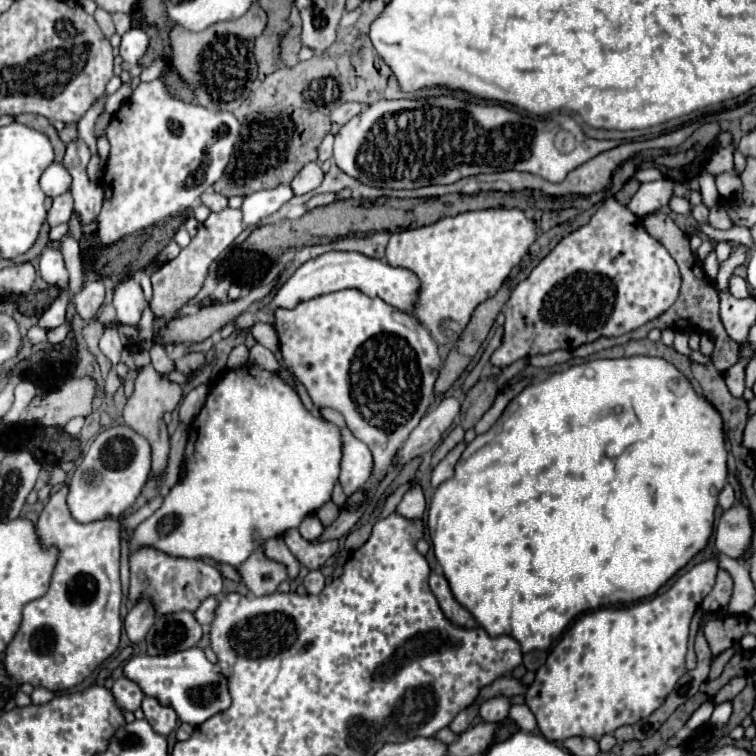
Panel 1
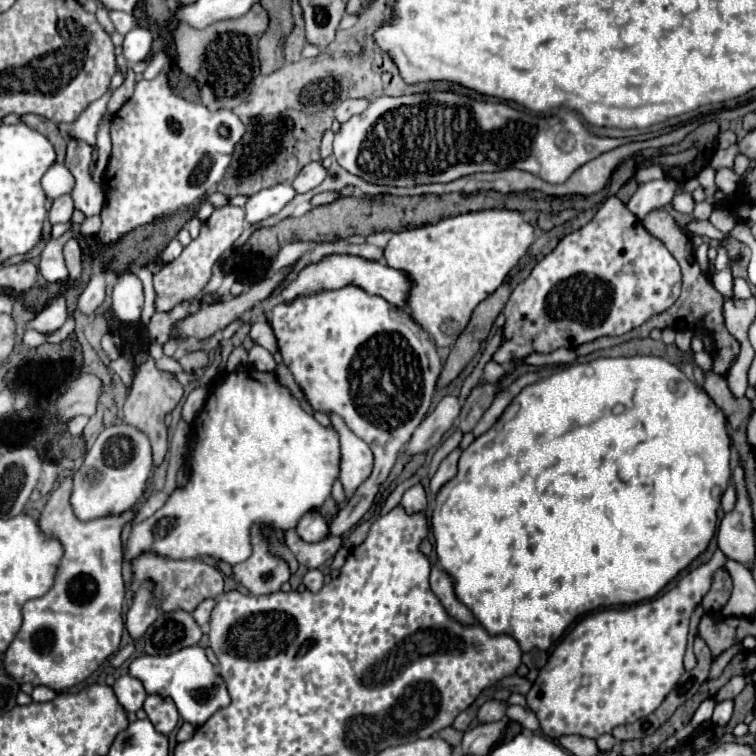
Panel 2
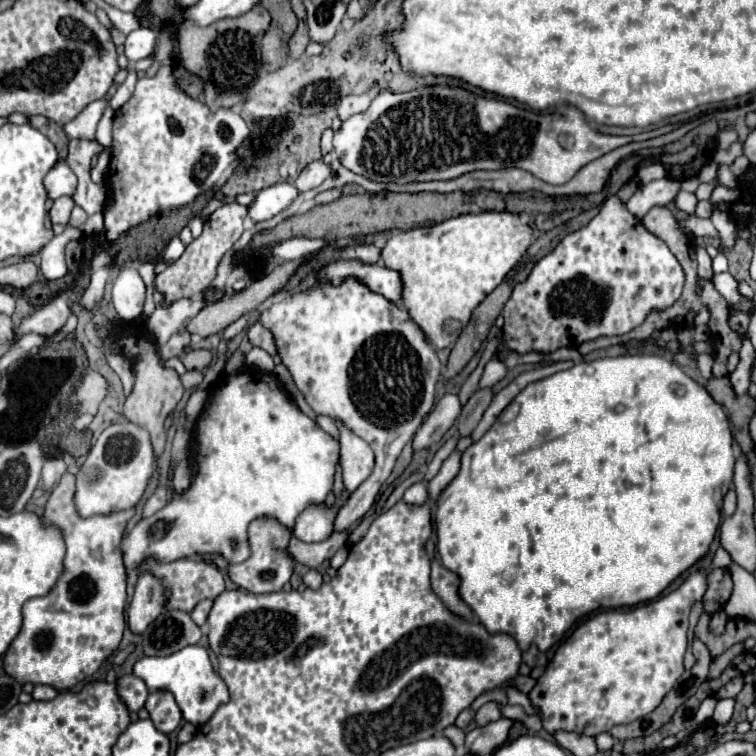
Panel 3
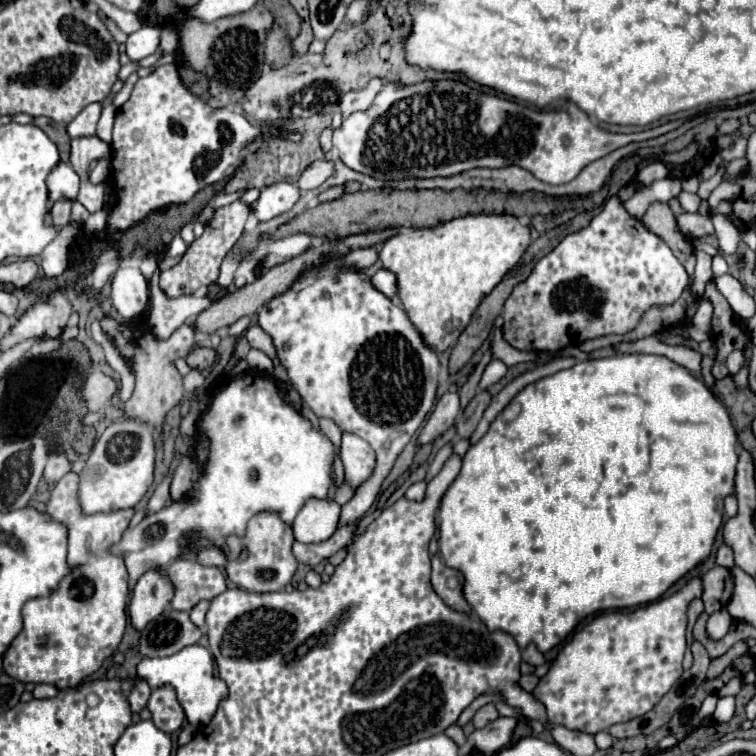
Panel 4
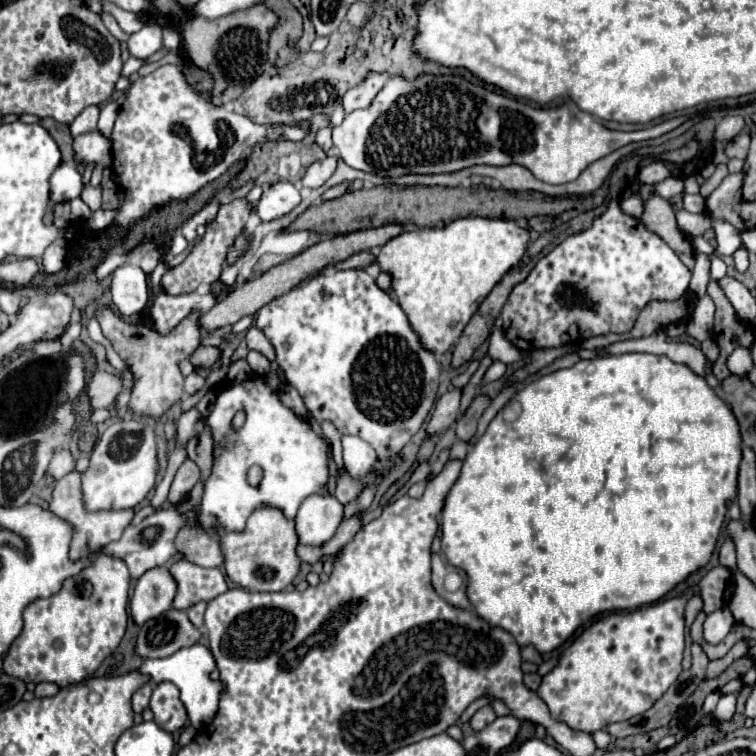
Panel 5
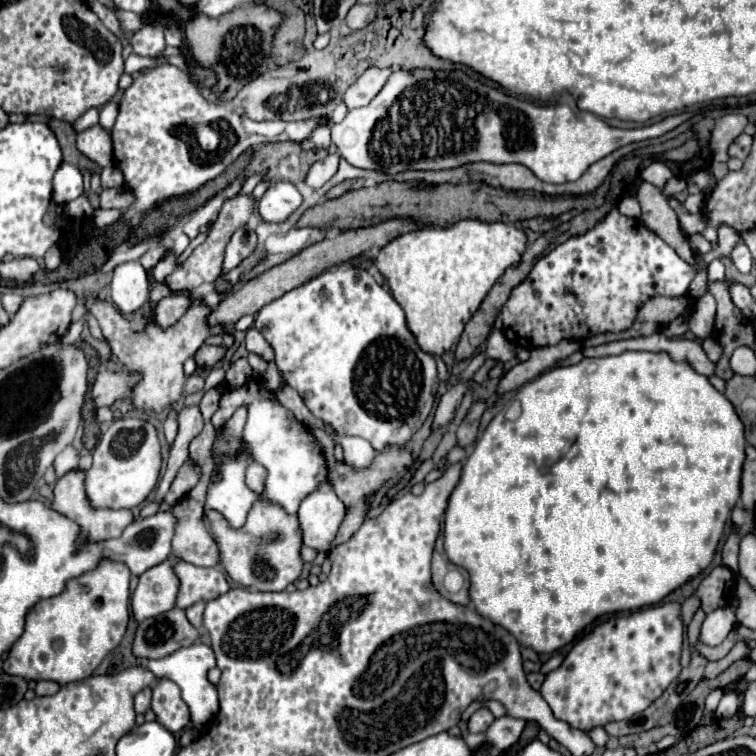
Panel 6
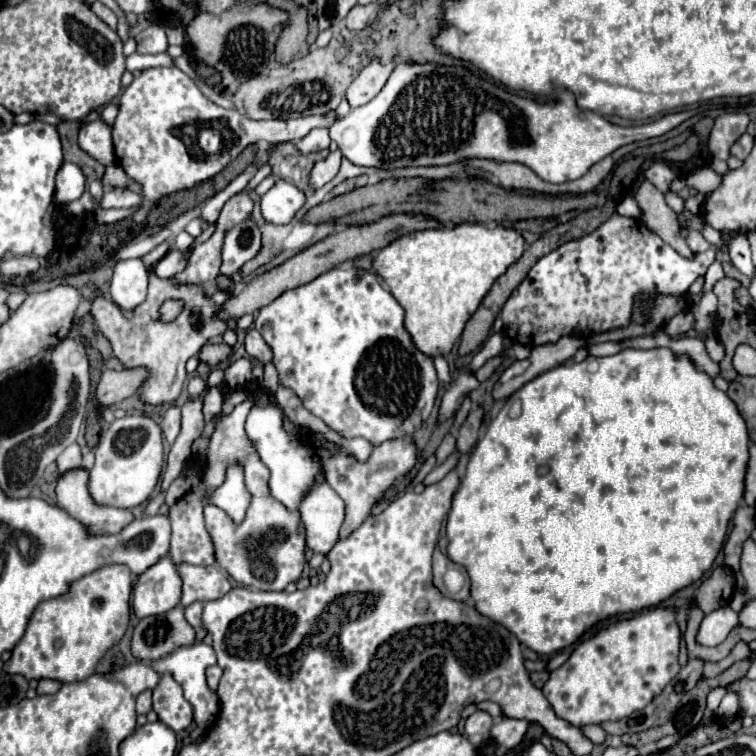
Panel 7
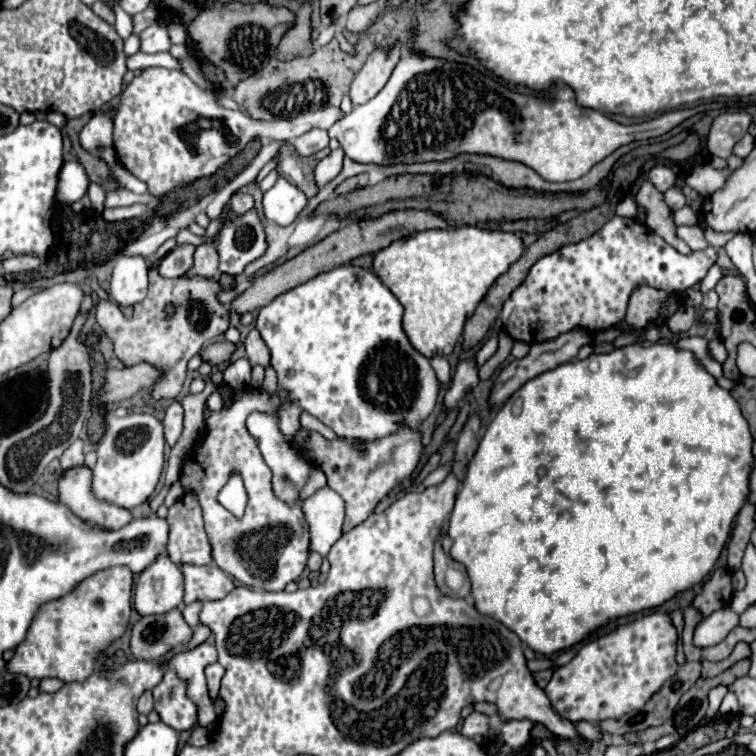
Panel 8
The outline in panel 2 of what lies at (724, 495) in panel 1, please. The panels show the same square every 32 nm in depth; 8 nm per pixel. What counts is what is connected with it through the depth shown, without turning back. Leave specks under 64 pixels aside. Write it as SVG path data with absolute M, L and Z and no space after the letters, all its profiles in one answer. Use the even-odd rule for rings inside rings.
M732 484L724 490L724 494L720 498L720 504L722 504L722 510L724 512L730 512L734 508L734 504L736 504L736 490L734 490Z

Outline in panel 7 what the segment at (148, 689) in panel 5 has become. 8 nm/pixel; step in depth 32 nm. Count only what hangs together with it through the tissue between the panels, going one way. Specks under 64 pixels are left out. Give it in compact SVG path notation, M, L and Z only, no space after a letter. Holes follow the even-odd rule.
M144 690L136 698L136 712L138 714L148 714L152 710L152 690Z

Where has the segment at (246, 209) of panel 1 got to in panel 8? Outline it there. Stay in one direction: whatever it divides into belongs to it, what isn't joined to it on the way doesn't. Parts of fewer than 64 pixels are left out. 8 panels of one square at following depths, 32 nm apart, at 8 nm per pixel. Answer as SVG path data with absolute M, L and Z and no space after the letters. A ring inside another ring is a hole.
M278 178L276 184L264 192L262 198L262 212L264 218L278 224L288 226L294 222L294 218L300 214L300 210L306 206L308 198L302 190L298 190L294 184L290 184L284 178Z

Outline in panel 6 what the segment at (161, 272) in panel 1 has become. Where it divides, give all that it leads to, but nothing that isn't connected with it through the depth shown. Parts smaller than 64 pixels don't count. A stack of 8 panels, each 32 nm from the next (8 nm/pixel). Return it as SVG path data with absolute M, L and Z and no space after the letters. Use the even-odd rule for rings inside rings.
M234 196L234 198L226 200L224 206L222 206L222 210L220 210L220 214L218 214L218 218L216 218L216 222L210 224L206 240L198 248L194 248L194 252L172 274L168 274L164 278L166 286L172 292L180 292L180 290L194 290L202 282L214 282L222 274L222 262L224 262L224 248L226 248L226 244L230 242L232 234L242 224L248 222L248 218L252 214L252 208L254 208L254 204L252 204L252 200L248 196Z

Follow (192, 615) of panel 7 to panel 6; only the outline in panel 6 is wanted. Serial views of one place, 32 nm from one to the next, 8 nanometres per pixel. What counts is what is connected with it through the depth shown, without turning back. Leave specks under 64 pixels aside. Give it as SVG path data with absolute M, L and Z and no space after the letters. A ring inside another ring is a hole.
M196 602L194 606L190 606L190 608L186 610L186 616L188 616L188 620L190 620L192 626L196 626L196 628L202 626L202 614L204 614L204 608L206 608L204 602Z

